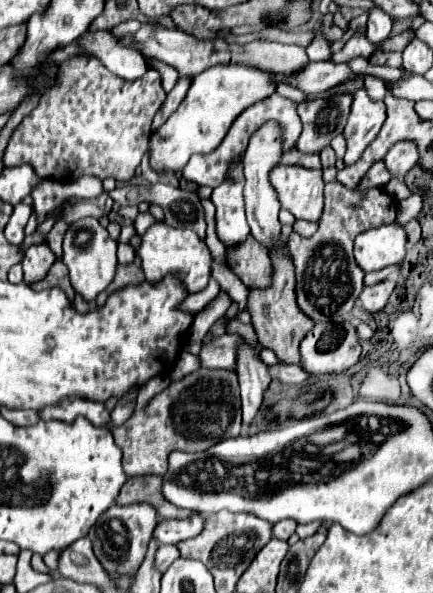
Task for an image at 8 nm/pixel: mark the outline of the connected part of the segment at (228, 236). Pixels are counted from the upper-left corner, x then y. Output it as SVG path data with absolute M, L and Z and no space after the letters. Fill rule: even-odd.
M238 158L230 166L226 182L222 182L222 186L214 188L212 192L212 202L216 206L216 230L220 242L226 248L244 242L244 238L250 232L244 214L242 188L244 188L244 174L242 174L242 160Z

